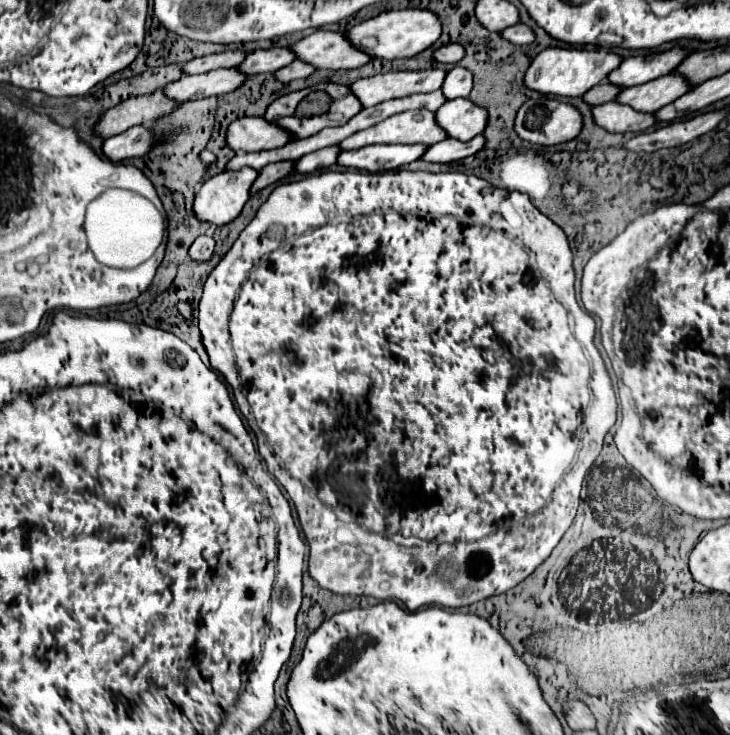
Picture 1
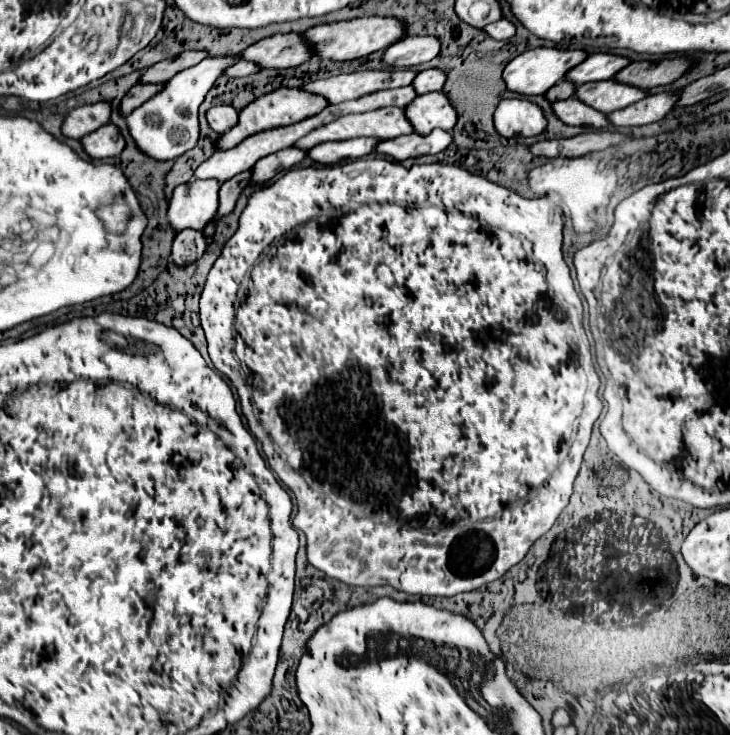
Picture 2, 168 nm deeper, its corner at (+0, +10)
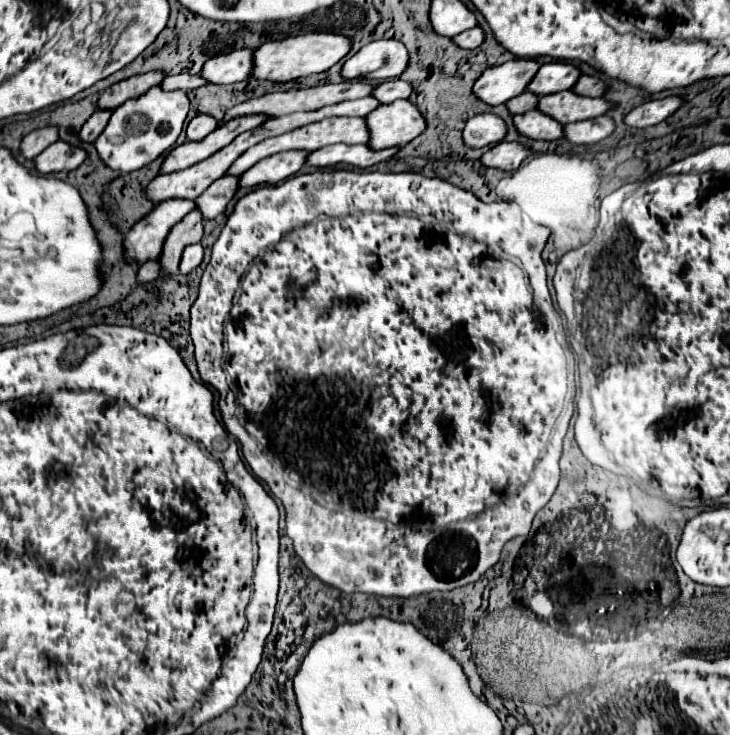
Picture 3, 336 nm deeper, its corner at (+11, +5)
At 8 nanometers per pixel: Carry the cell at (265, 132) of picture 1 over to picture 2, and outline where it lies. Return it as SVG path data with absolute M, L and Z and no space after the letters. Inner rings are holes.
M211 107L207 111L207 123L209 127L215 131L215 133L225 133L227 129L231 129L231 125L235 125L237 121L237 111L231 109L231 107Z

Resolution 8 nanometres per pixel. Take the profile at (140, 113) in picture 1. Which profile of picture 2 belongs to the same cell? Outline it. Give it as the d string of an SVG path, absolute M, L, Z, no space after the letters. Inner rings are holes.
M107 103L77 107L65 117L61 125L61 133L67 139L81 139L83 135L105 125L109 121L109 113L111 113L111 107Z

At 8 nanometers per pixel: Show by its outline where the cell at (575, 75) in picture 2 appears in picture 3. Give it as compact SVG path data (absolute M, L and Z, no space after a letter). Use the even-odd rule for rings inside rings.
M548 62L544 64L534 80L528 84L528 90L534 94L546 96L562 90L570 90L572 84L576 84L580 78L580 70L568 62Z

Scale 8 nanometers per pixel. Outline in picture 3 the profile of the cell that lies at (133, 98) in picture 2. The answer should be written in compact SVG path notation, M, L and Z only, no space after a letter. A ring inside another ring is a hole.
M96 110L90 116L90 120L86 122L86 126L80 130L80 138L84 142L94 142L102 134L102 130L106 128L110 116L112 116L112 110Z

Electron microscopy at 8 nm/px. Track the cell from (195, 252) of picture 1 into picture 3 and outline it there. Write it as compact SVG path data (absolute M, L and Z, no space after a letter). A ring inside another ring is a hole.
M152 260L152 262L144 262L138 270L138 276L142 282L150 282L160 278L160 260Z

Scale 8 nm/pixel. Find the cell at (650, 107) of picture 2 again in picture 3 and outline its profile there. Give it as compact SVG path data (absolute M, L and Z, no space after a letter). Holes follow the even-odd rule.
M598 116L592 120L582 120L582 122L574 122L574 124L566 124L564 132L566 132L566 140L574 142L574 144L594 144L604 140L606 136L610 136L614 132L616 124L612 122L612 118Z

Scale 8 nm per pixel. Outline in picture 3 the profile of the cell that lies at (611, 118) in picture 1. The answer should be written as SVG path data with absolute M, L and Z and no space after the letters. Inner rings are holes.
M530 110L514 116L514 124L520 134L534 140L560 140L564 138L564 126L548 114L540 114L540 110Z

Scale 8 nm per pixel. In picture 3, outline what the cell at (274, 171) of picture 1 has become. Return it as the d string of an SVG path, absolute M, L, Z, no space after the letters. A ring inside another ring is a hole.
M196 208L190 214L186 214L184 222L178 222L170 230L170 234L164 242L164 250L160 254L162 274L176 274L182 250L188 244L200 242L202 236L204 236L204 218L202 218L202 212Z

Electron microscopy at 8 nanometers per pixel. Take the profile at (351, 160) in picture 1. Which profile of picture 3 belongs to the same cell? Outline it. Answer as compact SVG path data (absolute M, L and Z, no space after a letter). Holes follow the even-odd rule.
M288 150L288 152L274 154L270 158L264 158L262 162L258 162L256 166L252 166L250 170L246 170L240 176L240 186L252 188L258 184L282 182L282 180L298 174L306 166L304 158L308 154L310 154L308 150Z

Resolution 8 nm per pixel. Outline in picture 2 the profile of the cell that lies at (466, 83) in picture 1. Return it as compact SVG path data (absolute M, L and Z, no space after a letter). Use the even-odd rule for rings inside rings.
M427 69L415 75L415 79L411 81L411 87L415 89L417 95L423 93L431 93L431 91L439 91L443 87L443 73L439 73L439 69Z

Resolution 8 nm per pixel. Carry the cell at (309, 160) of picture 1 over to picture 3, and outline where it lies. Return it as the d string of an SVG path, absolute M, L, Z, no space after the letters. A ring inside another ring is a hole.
M224 176L220 178L220 182L214 182L202 196L196 198L196 206L204 210L202 214L206 216L206 220L216 218L218 214L224 212L224 208L234 198L238 188L240 188L238 176Z

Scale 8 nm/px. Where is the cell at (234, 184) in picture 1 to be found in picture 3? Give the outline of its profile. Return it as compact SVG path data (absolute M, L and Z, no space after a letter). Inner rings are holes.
M186 198L158 202L158 206L154 206L154 210L128 232L124 240L126 258L146 262L160 256L160 246L164 244L164 238L168 238L168 230L172 230L172 226L176 226L176 222L180 222L194 208L194 200Z

